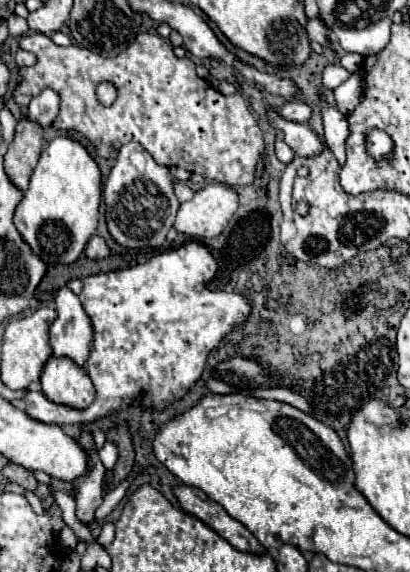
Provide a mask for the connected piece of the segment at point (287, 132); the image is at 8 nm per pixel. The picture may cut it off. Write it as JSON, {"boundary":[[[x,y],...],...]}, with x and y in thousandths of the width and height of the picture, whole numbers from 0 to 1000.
{"boundary":[[[654,191],[649,198],[659,219],[673,226],[673,229],[688,229],[693,233],[693,247],[707,253],[707,260],[722,267],[722,271],[737,271],[737,274],[766,274],[776,267],[785,267],[785,247],[780,240],[766,236],[766,229],[756,226],[751,215],[717,215],[717,212],[698,212],[673,191]]]}

